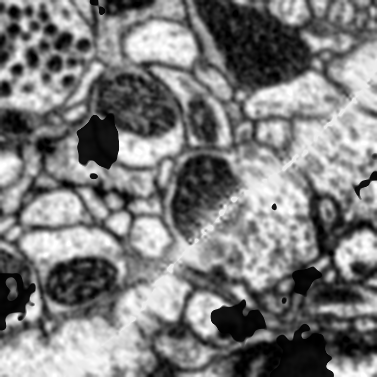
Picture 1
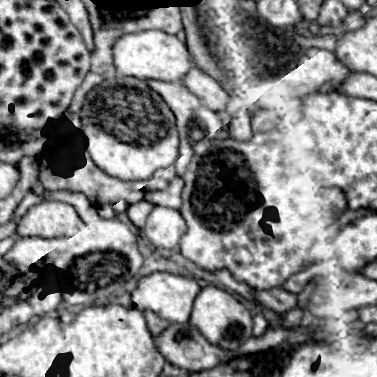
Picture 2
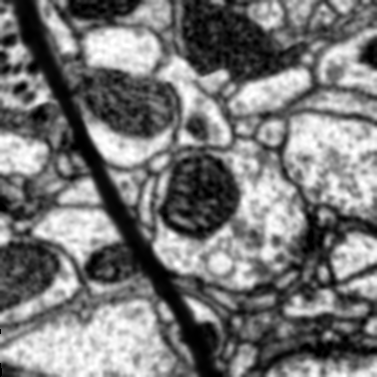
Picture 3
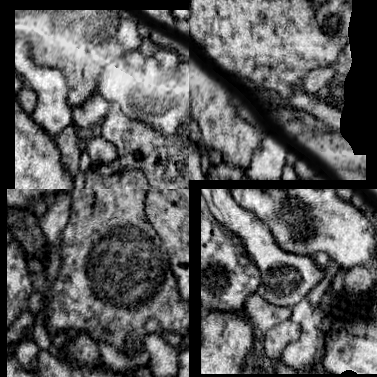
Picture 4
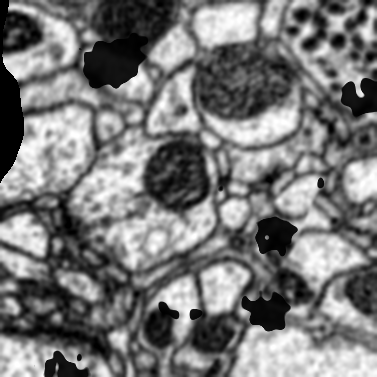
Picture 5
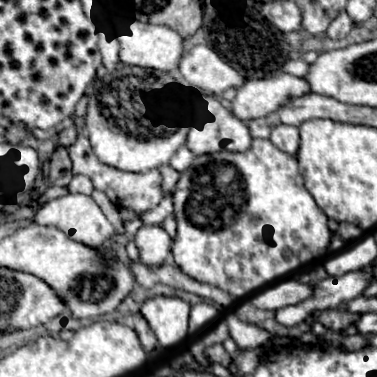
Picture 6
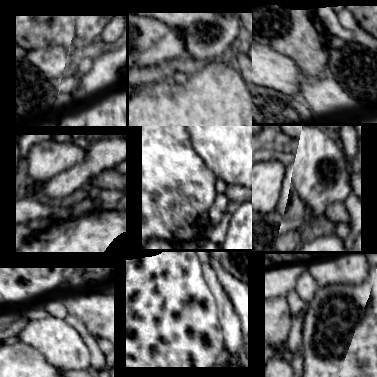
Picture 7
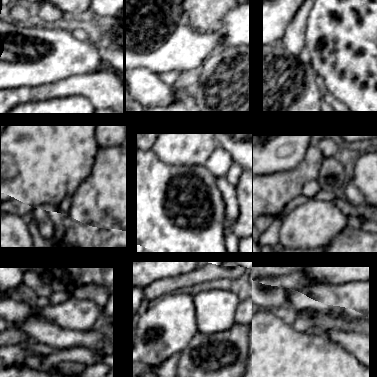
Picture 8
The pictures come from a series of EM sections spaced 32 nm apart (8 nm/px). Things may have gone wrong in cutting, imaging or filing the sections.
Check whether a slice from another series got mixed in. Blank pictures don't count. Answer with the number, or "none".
4

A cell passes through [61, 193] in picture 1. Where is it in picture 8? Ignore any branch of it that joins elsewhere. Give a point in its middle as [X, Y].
[314, 223]

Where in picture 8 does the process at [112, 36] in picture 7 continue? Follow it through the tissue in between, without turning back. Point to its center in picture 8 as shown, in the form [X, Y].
[48, 11]

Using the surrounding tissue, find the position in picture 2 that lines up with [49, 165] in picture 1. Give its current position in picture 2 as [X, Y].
[43, 176]

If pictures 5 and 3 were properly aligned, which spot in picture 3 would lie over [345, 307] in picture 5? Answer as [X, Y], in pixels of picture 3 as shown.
[57, 283]

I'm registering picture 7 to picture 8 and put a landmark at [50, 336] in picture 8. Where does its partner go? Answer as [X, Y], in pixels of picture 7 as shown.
[67, 184]

